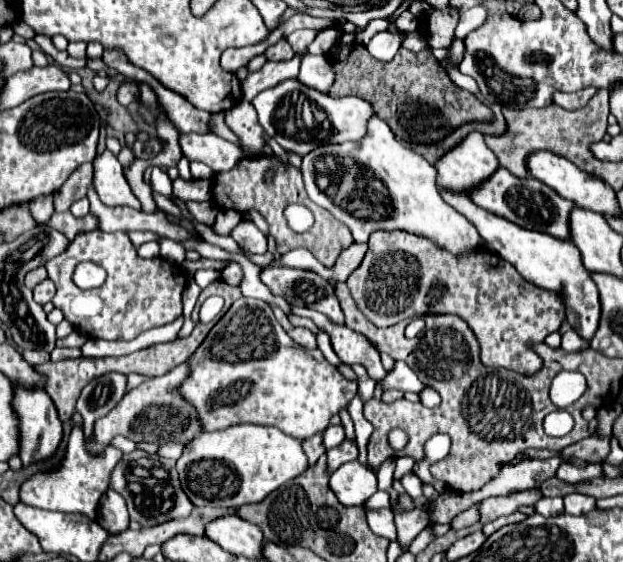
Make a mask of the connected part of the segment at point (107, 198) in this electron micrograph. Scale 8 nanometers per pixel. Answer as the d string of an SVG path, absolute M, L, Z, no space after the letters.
M106 150L102 156L96 156L94 160L94 188L108 208L130 206L140 210L140 202L132 194L122 174L122 164L110 150Z

